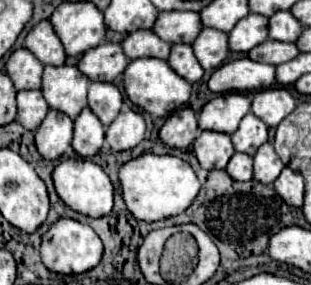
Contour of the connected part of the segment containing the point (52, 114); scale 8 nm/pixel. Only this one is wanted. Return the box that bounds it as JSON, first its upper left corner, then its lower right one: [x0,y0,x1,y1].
[35,109,73,159]

